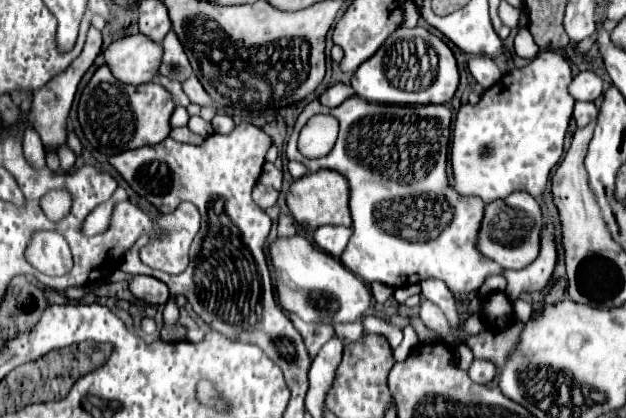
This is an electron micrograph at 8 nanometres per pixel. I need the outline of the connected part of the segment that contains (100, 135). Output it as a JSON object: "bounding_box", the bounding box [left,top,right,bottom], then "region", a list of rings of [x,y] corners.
{"bounding_box":[79,66,173,156],"region":[[[101,66],[79,98],[79,124],[93,148],[105,156],[113,156],[121,150],[133,150],[165,140],[171,132],[169,118],[173,108],[173,98],[161,84],[147,82],[129,86],[119,82],[107,66]]]}

